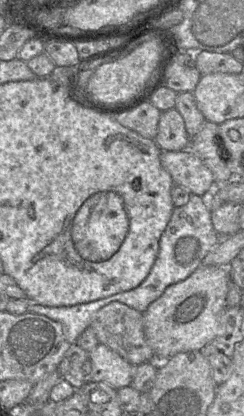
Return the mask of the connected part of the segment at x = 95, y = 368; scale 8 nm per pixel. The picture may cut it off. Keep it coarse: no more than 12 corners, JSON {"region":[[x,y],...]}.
{"region":[[100,343],[88,353],[87,382],[130,386],[134,366]]}

